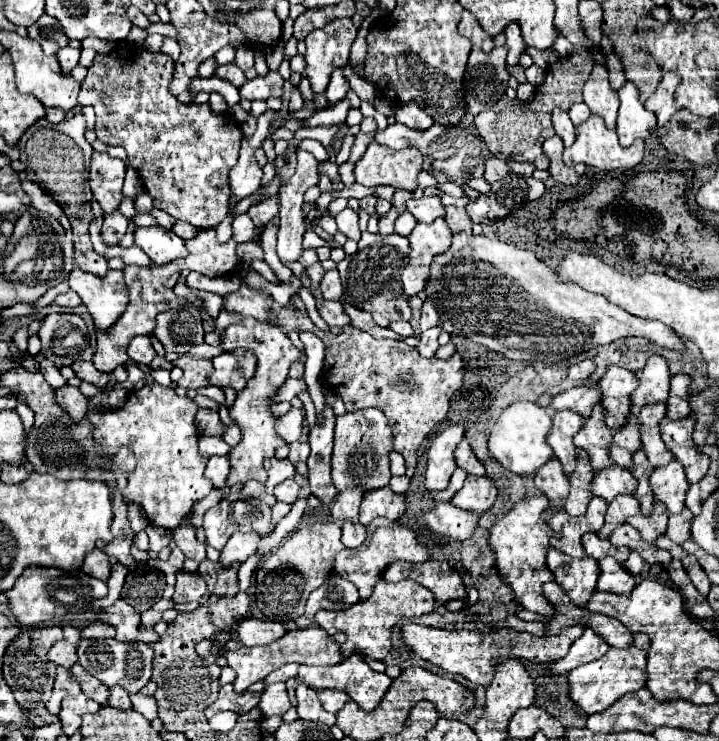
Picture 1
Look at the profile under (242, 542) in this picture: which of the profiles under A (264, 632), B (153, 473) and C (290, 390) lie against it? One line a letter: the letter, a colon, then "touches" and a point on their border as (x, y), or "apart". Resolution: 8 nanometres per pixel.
A: apart
B: apart
C: apart

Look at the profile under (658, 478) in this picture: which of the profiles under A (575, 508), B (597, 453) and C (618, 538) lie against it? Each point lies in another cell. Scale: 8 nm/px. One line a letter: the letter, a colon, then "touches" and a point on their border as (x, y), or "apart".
A: apart
B: apart
C: apart

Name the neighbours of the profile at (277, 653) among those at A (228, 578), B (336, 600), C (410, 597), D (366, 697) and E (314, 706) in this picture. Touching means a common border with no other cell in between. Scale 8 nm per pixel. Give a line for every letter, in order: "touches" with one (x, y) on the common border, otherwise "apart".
A: apart
B: touches (305, 627)
C: touches (334, 635)
D: touches (322, 665)
E: apart

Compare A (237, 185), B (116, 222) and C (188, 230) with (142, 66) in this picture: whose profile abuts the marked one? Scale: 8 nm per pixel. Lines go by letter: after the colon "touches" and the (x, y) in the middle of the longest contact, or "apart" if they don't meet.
A: touches (232, 167)
B: apart
C: touches (189, 223)

